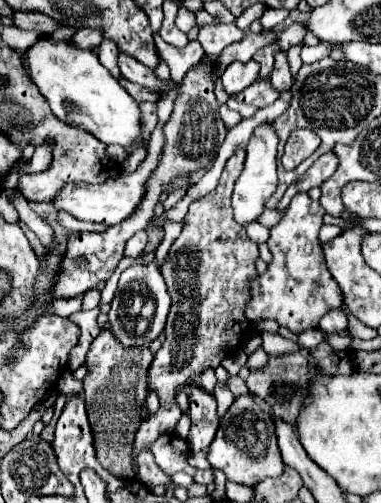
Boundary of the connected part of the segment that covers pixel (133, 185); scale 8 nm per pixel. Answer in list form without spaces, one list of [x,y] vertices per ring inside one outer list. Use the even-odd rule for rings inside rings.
[[[178,83],[171,92],[167,93],[165,98],[161,98],[157,102],[158,107],[158,124],[151,134],[151,146],[149,146],[149,152],[147,152],[147,158],[141,162],[141,166],[133,172],[133,174],[121,174],[117,178],[109,178],[107,182],[103,184],[67,184],[59,196],[55,198],[55,206],[59,210],[65,210],[69,214],[73,214],[75,218],[83,220],[83,222],[97,222],[97,224],[103,224],[103,226],[115,226],[115,224],[121,224],[125,222],[141,204],[143,200],[143,192],[145,192],[145,186],[147,186],[147,178],[151,174],[151,170],[155,170],[157,162],[159,162],[159,154],[162,152],[162,148],[165,142],[163,127],[169,120],[173,108],[174,101],[177,97],[177,92],[181,87],[181,83]]]

